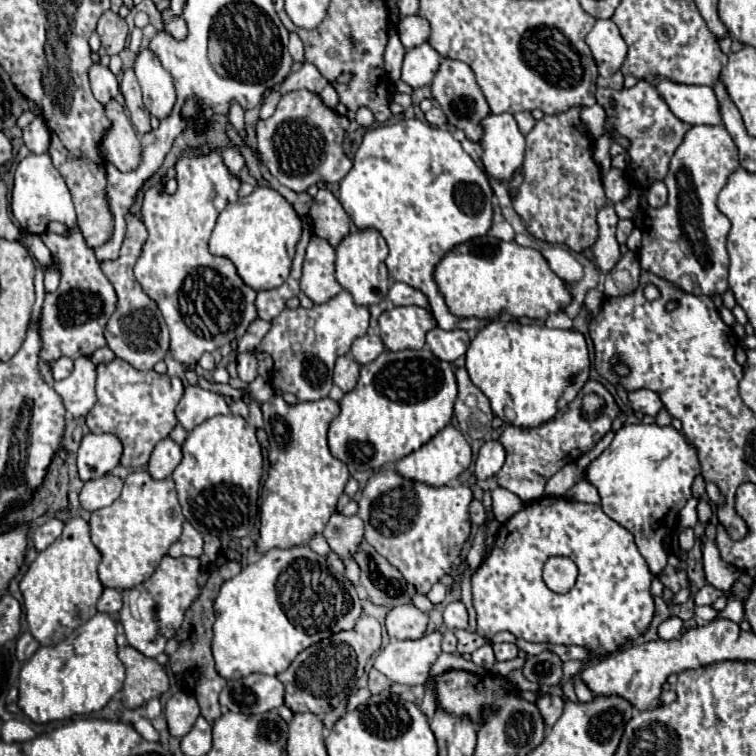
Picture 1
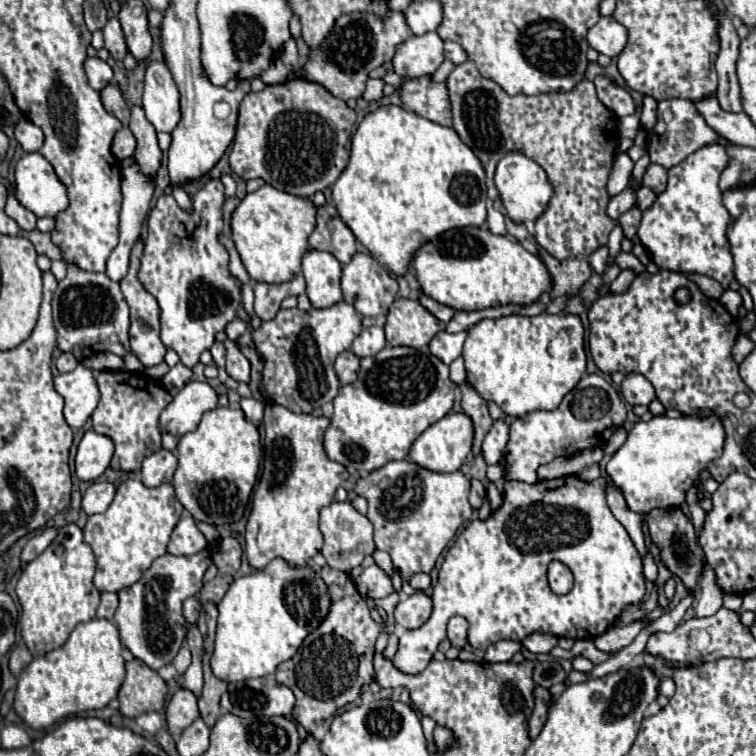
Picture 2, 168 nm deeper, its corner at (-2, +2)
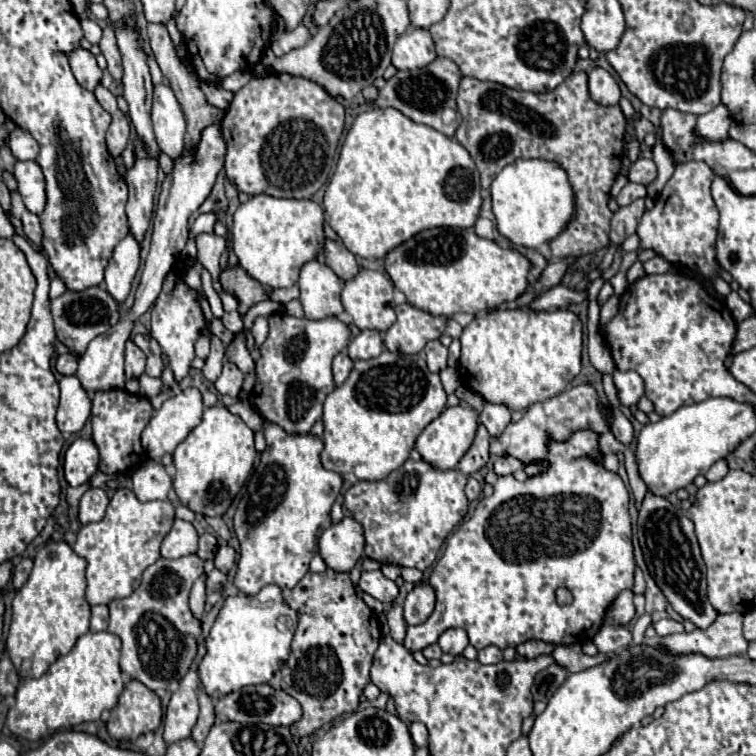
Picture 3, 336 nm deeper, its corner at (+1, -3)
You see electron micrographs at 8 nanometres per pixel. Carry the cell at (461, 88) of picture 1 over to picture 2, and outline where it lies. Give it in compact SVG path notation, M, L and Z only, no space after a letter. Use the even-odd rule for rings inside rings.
M465 61L457 65L445 79L449 101L451 101L451 113L453 113L453 129L461 137L461 141L479 157L479 161L485 167L487 173L487 187L489 187L489 199L497 199L497 187L493 183L495 165L507 151L519 149L533 161L537 161L545 173L551 177L553 195L547 203L545 211L535 221L535 239L537 243L547 249L557 259L569 259L569 257L587 257L597 247L607 243L607 237L611 229L615 227L615 221L605 215L605 205L609 203L607 193L607 177L609 169L613 165L615 149L619 143L617 135L617 117L601 105L595 93L595 85L591 81L581 81L573 91L569 93L555 93L555 95L537 95L537 97L509 97L495 81L481 77L473 61Z

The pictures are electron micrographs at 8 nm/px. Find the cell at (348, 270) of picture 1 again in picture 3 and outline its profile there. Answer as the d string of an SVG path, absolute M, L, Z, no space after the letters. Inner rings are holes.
M366 268L360 270L360 274L356 278L352 278L350 282L344 284L342 304L344 304L344 310L348 312L348 316L352 318L352 322L360 330L386 332L396 322L396 312L394 312L394 286L392 286L390 278L386 274L382 274L382 272L366 270Z

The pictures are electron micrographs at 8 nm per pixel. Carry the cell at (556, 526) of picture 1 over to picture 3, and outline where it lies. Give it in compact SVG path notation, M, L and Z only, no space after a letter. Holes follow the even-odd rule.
M576 430L570 434L568 440L552 440L548 438L546 442L548 446L548 458L550 458L550 466L536 474L536 476L530 476L526 478L524 482L518 482L512 474L508 476L498 476L498 482L494 484L494 494L490 498L482 498L474 510L474 514L464 520L458 530L454 530L446 542L446 550L444 550L444 556L436 562L434 570L432 570L432 576L430 576L430 584L434 586L436 590L436 608L434 608L434 614L418 624L418 626L408 626L408 632L406 632L406 638L404 638L404 646L414 652L414 650L422 650L430 644L434 644L442 632L446 632L448 628L462 628L466 630L468 638L470 638L470 644L480 650L482 646L500 646L502 650L512 646L516 648L518 644L526 642L526 640L542 640L542 642L550 642L550 644L586 644L594 638L594 634L598 632L598 628L602 626L604 622L604 616L606 616L606 610L610 608L610 604L616 600L616 596L630 588L634 584L634 568L636 568L636 562L634 562L634 552L632 552L632 540L630 540L630 514L628 514L628 504L630 504L630 494L628 494L628 488L626 484L622 482L622 478L616 474L616 472L608 472L604 470L604 464L600 462L602 458L602 452L600 452L600 446L598 446L598 434L594 430ZM558 588L568 588L572 594L574 594L574 602L568 604L568 606L560 606L556 602L556 590Z

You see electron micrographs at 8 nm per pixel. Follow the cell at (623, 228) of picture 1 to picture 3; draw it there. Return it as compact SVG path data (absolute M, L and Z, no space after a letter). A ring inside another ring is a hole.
M644 198L634 200L632 204L620 208L614 216L612 216L612 232L610 232L610 240L614 244L622 244L628 236L632 236L636 232L636 226L640 222L644 214Z

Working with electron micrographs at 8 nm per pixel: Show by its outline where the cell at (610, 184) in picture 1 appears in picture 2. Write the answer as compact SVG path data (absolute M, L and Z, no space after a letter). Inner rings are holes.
M627 153L615 155L613 169L611 169L611 175L609 175L609 185L607 185L607 191L611 195L617 195L627 187L629 177L631 177L631 169L633 169L633 161L629 159Z

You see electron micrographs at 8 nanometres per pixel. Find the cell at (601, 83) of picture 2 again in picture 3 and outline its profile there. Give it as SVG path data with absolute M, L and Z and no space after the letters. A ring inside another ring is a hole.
M594 68L592 72L588 72L588 88L592 100L602 106L612 106L620 100L620 88L610 72L606 72L604 68Z

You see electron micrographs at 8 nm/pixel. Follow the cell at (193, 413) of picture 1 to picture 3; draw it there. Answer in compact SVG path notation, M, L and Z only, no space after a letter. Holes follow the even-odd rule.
M184 388L178 394L170 396L162 408L158 412L154 412L154 416L150 418L148 426L142 430L142 446L148 452L148 456L152 460L160 460L164 454L172 454L174 448L178 446L178 442L182 442L182 438L186 438L186 434L198 426L198 422L202 420L202 394L196 388Z

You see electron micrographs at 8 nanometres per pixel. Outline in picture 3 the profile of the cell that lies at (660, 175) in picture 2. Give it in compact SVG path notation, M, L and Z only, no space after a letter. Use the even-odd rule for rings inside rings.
M638 158L628 172L628 180L630 182L640 182L640 184L650 184L656 178L656 164L654 160L648 158Z

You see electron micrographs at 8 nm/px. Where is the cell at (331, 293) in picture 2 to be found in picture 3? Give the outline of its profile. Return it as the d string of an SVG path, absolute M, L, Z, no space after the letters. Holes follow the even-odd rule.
M312 260L300 270L300 304L306 318L322 320L344 312L340 292L344 282L322 262Z

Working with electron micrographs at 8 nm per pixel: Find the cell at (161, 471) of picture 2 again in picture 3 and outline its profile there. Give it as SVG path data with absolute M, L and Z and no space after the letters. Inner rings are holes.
M150 460L146 466L136 470L132 476L132 484L132 490L140 502L166 500L166 494L172 488L172 480L166 474L166 468L156 460Z

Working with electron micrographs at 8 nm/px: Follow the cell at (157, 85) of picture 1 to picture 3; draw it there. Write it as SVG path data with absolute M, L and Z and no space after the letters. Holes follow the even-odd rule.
M164 84L154 86L152 122L160 150L172 160L178 160L184 152L186 118L182 118L182 108L178 106L174 92Z

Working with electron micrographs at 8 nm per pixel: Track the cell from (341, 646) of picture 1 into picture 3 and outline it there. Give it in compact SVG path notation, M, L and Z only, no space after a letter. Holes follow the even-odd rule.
M328 568L320 574L308 572L298 582L298 586L294 590L290 590L290 594L284 596L284 600L290 608L300 612L298 628L294 632L290 658L282 666L282 670L278 674L274 674L270 684L274 688L282 688L284 692L288 692L292 698L296 698L300 702L304 714L294 726L290 726L290 732L296 738L302 738L302 736L314 734L316 730L330 724L332 720L336 720L342 714L356 712L358 698L360 698L362 690L366 688L366 682L370 682L370 666L372 666L372 658L374 658L374 652L380 642L380 624L378 624L376 614L364 604L362 598L356 596L354 586L350 582L350 572L336 572L332 568Z

